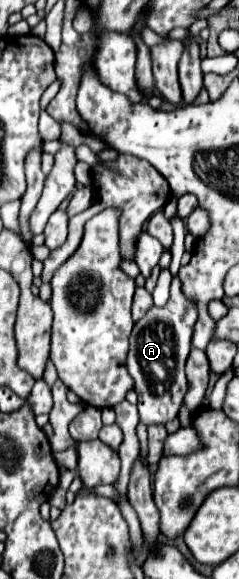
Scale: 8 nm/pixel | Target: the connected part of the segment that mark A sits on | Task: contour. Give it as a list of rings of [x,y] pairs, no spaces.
[[[173,278],[171,298],[165,308],[151,308],[145,318],[141,318],[129,338],[127,368],[135,380],[135,392],[139,394],[139,418],[141,424],[167,424],[177,418],[179,406],[187,392],[185,360],[191,350],[191,332],[197,320],[195,306],[181,294],[179,278]]]

